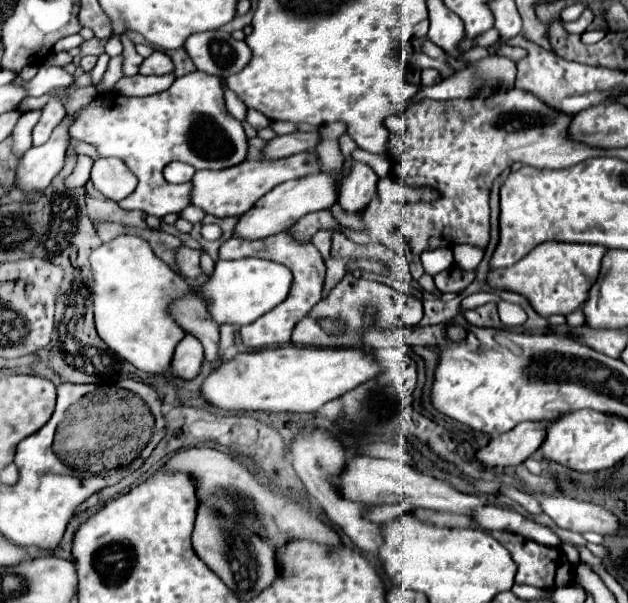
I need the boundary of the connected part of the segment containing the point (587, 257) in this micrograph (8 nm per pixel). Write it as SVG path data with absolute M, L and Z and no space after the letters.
M548 241L548 245L536 245L536 249L532 249L524 261L518 261L508 269L490 271L486 279L494 289L506 289L524 295L534 311L542 317L550 317L554 313L566 315L580 309L586 301L604 253L606 249L602 245L568 245L560 241Z

